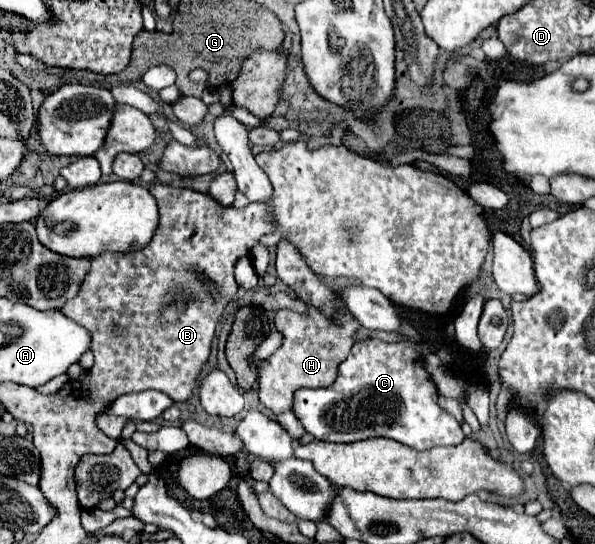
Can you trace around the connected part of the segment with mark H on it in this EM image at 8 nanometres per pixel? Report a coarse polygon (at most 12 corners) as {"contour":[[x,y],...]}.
{"contour":[[306,304],[278,310],[282,346],[258,364],[260,402],[280,414],[300,388],[336,380],[360,324]]}

